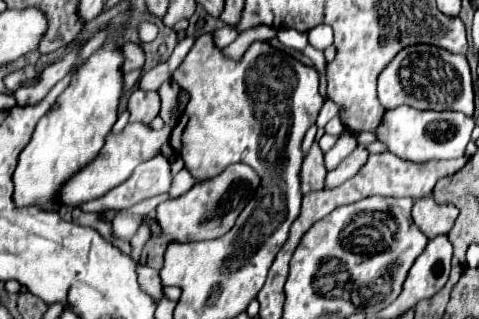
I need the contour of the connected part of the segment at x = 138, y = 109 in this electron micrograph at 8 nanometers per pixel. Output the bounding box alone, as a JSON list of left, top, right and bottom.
[130,89,160,123]

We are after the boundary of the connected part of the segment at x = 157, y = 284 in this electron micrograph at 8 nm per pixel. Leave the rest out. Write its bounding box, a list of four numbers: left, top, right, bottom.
[138,265,162,303]

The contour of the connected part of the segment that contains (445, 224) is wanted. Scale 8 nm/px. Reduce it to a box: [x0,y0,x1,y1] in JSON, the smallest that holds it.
[412,197,458,239]

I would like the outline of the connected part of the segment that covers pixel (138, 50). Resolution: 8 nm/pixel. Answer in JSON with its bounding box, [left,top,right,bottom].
[122,41,146,73]

